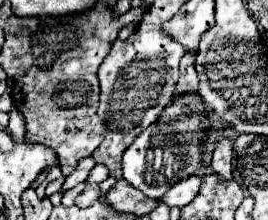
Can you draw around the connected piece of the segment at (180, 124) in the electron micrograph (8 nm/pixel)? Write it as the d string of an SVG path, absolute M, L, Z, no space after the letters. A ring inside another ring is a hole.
M197 92L175 96L161 116L145 128L123 154L123 178L145 196L159 200L173 184L203 170L203 146L209 136L211 114Z

